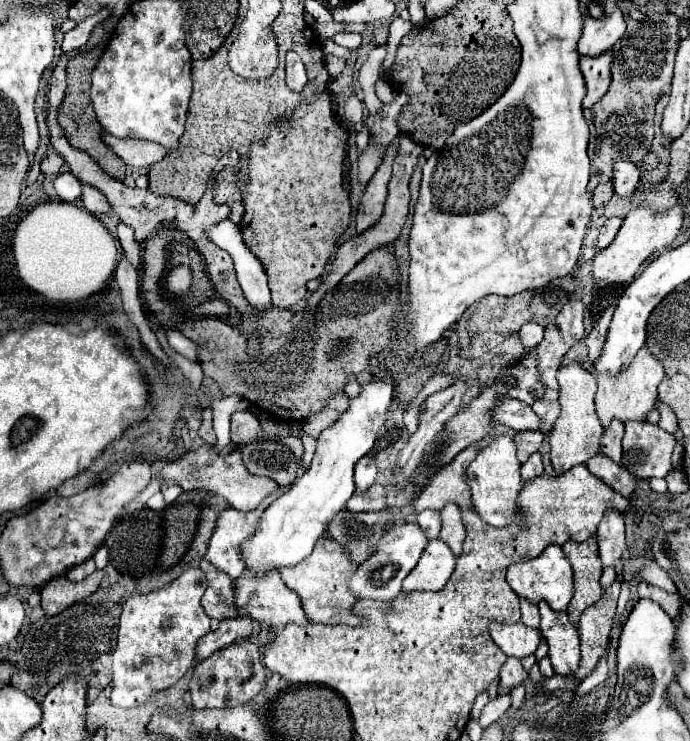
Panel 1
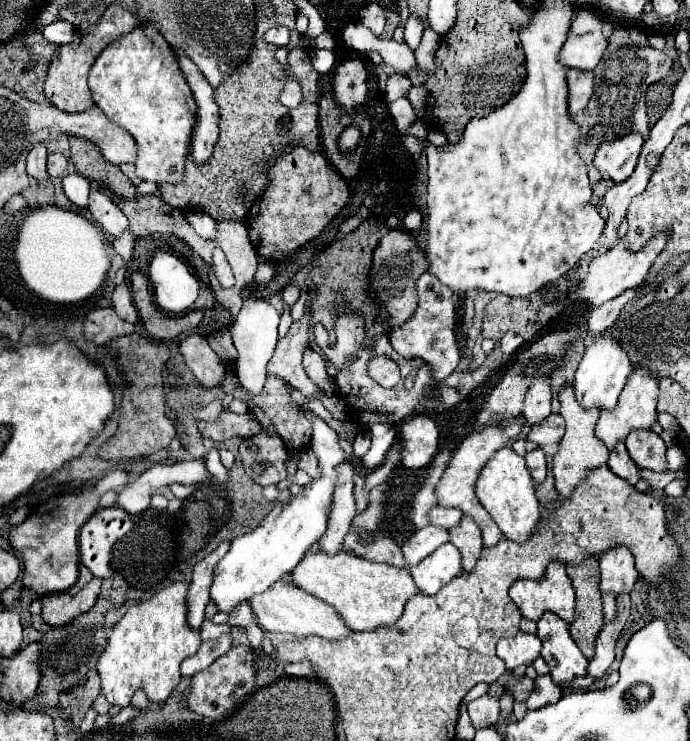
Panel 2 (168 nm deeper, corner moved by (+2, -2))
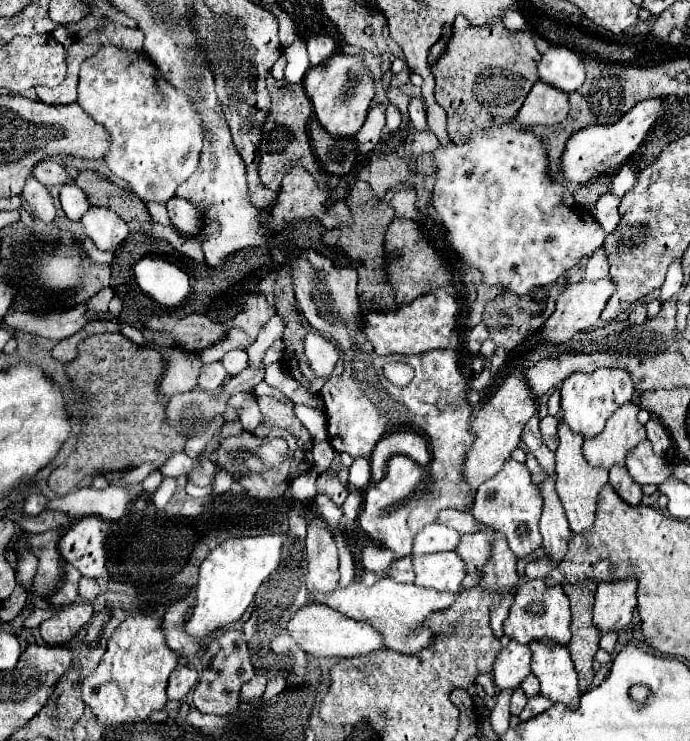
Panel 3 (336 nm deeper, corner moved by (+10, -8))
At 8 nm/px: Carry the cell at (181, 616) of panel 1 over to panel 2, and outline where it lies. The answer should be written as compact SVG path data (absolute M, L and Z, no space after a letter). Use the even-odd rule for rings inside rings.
M174 582L172 586L156 592L148 602L132 606L114 626L108 638L108 646L104 648L96 664L96 670L102 680L102 694L112 706L120 706L120 708L128 706L136 690L144 690L150 702L164 702L172 694L172 690L178 686L182 660L196 654L196 650L200 648L200 634L190 630L186 624L186 610L188 610L186 592L188 592L186 582Z

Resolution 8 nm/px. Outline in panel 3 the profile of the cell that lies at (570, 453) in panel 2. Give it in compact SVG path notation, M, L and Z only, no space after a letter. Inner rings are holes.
M564 420L558 422L558 436L560 436L560 444L556 450L556 472L558 472L556 492L566 510L572 532L584 532L584 530L592 528L598 492L608 482L608 472L606 472L606 468L594 468L586 462L586 458L582 454L584 436L572 432Z

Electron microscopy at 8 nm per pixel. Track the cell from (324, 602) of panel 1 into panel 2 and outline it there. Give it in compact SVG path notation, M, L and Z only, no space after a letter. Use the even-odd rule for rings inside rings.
M314 550L296 566L290 576L298 588L328 602L356 632L376 630L378 626L392 626L404 612L408 598L422 594L422 590L414 586L408 568L376 564L344 550L334 556L326 556L324 552Z

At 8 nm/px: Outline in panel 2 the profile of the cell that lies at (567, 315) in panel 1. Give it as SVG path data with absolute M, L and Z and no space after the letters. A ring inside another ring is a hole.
M548 376L544 378L534 378L526 400L524 400L524 418L528 426L540 424L544 418L548 418L550 412L550 400L552 400L552 388Z

